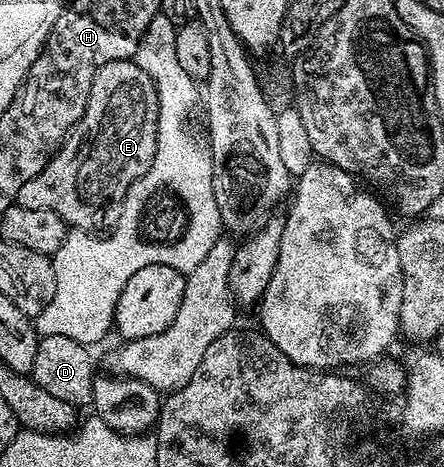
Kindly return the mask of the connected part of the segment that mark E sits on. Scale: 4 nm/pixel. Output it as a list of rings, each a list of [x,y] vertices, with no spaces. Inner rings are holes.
[[[133,60],[110,62],[95,74],[93,88],[81,120],[67,136],[67,141],[51,157],[49,164],[23,185],[18,205],[25,208],[45,208],[57,212],[68,227],[98,231],[98,226],[122,204],[127,193],[139,186],[141,176],[149,172],[157,152],[157,124],[159,123],[159,92],[153,79]]]

